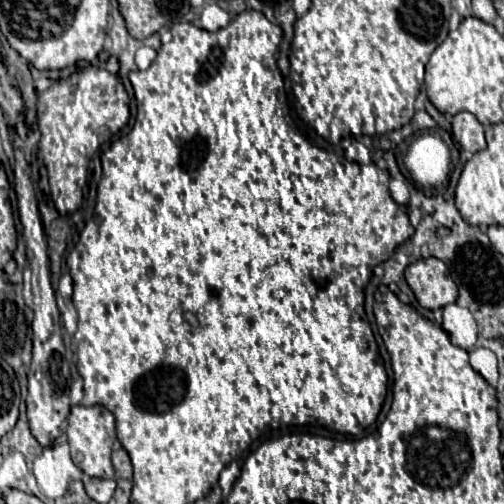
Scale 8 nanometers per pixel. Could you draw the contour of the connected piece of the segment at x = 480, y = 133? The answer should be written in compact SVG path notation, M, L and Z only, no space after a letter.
M458 113L452 119L452 133L456 137L456 141L462 145L462 149L476 153L486 149L486 141L484 141L484 127L482 123L472 115L472 113Z

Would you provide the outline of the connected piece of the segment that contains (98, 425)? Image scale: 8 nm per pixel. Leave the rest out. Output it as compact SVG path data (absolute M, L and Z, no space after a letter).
M74 405L68 415L66 437L68 437L74 465L78 465L88 477L104 477L104 479L114 477L114 467L110 461L110 455L112 455L112 445L116 441L116 427L114 427L114 415L106 407Z

